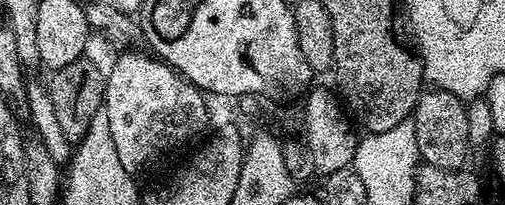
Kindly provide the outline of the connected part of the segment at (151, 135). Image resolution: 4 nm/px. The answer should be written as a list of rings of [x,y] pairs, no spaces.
[[[122,51],[117,54],[114,66],[106,73],[106,99],[104,112],[108,115],[108,131],[112,131],[112,144],[124,171],[138,175],[145,165],[150,165],[161,153],[174,149],[194,137],[206,125],[210,109],[206,106],[207,94],[196,88],[187,77],[177,73],[171,65],[153,56]]]

